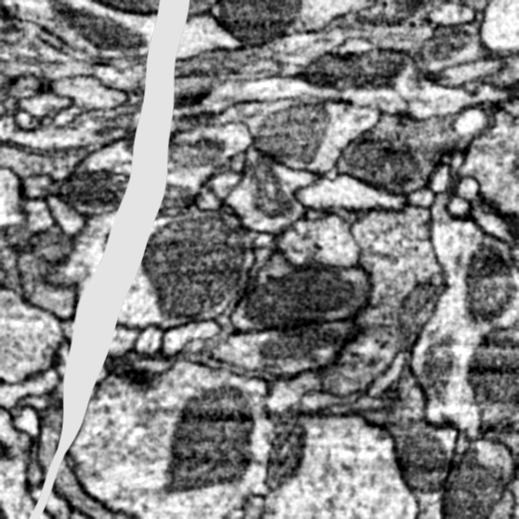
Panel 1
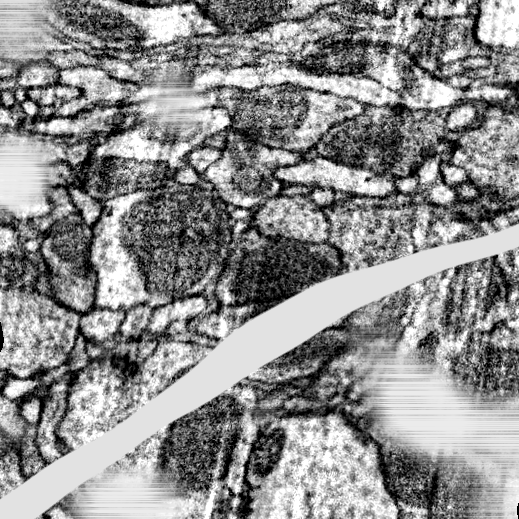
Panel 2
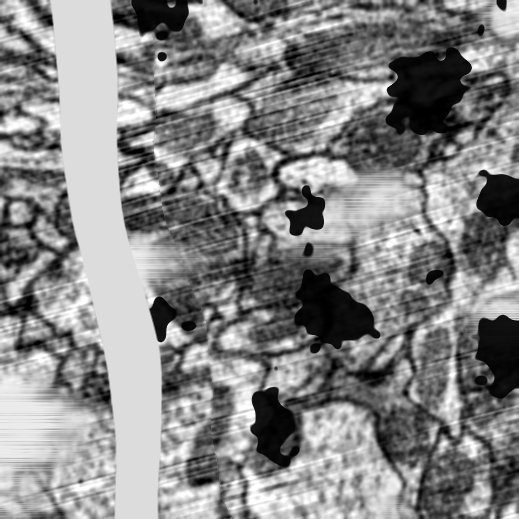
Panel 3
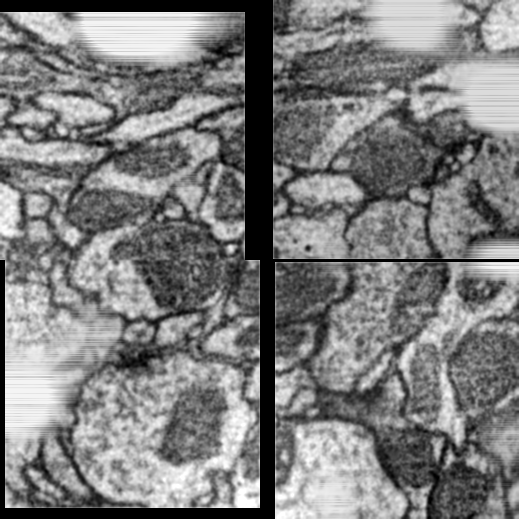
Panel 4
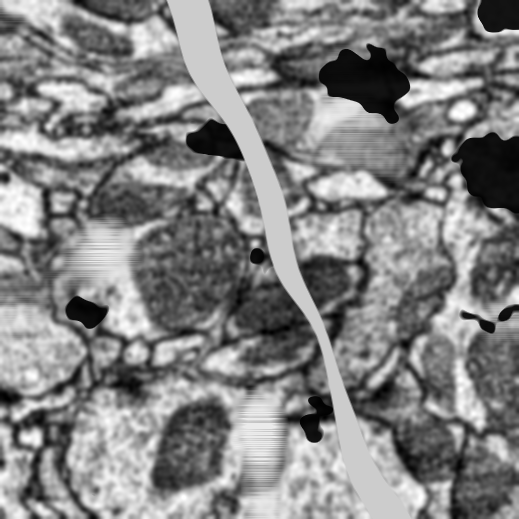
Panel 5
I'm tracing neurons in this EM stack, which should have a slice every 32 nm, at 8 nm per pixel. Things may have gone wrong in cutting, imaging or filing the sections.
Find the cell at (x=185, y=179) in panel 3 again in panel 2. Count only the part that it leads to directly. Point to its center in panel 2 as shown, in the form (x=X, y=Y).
(x=184, y=175)

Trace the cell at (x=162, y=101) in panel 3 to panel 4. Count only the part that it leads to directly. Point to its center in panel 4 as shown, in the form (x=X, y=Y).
(x=191, y=107)

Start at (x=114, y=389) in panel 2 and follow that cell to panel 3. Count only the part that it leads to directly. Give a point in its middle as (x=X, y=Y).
(x=166, y=461)

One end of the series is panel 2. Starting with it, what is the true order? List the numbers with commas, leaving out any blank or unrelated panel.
2, 1, 5, 4, 3

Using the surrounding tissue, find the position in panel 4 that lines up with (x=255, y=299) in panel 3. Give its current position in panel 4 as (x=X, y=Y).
(x=236, y=306)

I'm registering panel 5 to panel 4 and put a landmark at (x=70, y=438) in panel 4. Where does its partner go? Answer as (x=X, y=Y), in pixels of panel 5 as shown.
(x=65, y=461)

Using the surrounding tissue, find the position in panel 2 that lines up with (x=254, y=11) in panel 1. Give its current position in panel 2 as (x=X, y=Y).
(x=236, y=1)

